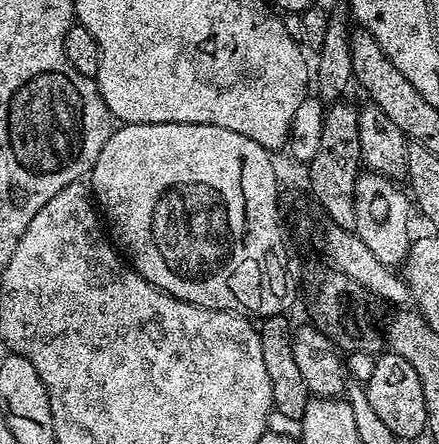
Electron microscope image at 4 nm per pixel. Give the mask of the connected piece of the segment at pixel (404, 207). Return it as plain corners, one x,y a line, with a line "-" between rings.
362,171
359,172
356,179
356,191
354,192
356,223
352,231
361,239
364,247
368,247
368,251
372,251
372,255
376,255
376,259
380,263
389,267
398,267
405,262
407,255
410,253
410,242
412,240
412,232
410,233
410,209
412,213
412,201
405,192
402,194
394,185
397,184
389,177
385,177
379,173

